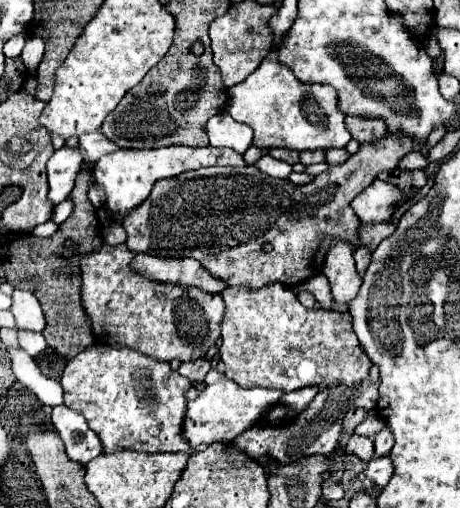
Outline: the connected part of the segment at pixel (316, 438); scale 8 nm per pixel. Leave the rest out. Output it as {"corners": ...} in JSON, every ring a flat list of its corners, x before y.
{"corners":[[364,380,356,386,332,386,328,390,322,390,316,394,316,398,310,402,310,406,302,412,302,416,298,416,298,420,290,422,286,428,278,426,278,428,260,428,254,426,246,432,242,432,242,436,236,436,232,440,234,448,238,448,240,452,244,452,246,456,252,456,254,460,258,460,264,454,274,456,282,466,298,462,306,456,312,454,322,454,326,456,326,460,330,462,330,454,334,452,334,448,338,446,340,440,340,430,342,430,342,416,348,408,358,406,358,408,368,408,372,410,378,402,378,382,370,384,370,380]]}

